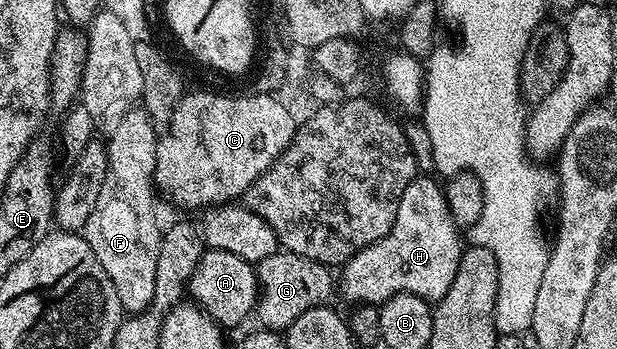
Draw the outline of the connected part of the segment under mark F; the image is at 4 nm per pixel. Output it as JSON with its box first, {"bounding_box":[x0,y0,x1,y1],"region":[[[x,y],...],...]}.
{"bounding_box":[84,106,162,315],"region":[[[144,106],[131,108],[108,132],[107,139],[107,177],[103,180],[103,189],[99,189],[99,197],[95,200],[95,209],[91,209],[91,217],[87,217],[84,237],[87,245],[91,245],[91,253],[99,257],[99,265],[103,265],[107,277],[111,277],[111,285],[115,285],[115,293],[119,293],[122,312],[137,315],[151,305],[151,297],[155,297],[155,264],[159,258],[162,224],[157,224],[157,207],[153,204],[155,196],[155,161],[157,160],[157,141],[155,125],[151,125],[151,117]]]}

